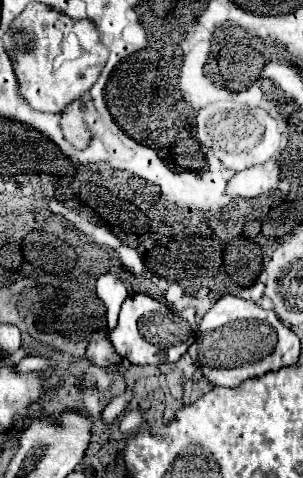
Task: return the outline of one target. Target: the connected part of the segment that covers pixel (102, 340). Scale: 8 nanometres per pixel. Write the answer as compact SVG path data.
M98 332L98 338L94 338L86 350L86 356L98 364L98 366L106 366L106 364L120 364L124 362L112 348L108 334L106 332Z

